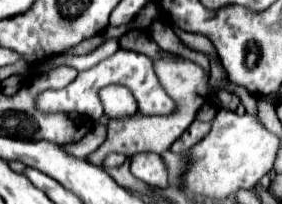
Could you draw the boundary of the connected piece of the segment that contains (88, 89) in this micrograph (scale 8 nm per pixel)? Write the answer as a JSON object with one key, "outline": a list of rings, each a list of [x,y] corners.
{"outline":[[[121,49],[121,51],[113,53],[109,59],[97,63],[95,67],[91,67],[87,71],[79,71],[75,81],[69,83],[65,89],[43,91],[37,97],[37,109],[41,113],[79,113],[79,115],[91,117],[93,121],[99,121],[103,107],[101,107],[101,101],[97,99],[97,91],[107,85],[113,85],[113,83],[125,85],[133,93],[133,97],[137,99],[137,105],[139,105],[139,113],[143,113],[143,115],[171,115],[177,107],[175,101],[161,87],[155,71],[151,67],[151,59],[143,53]]]}

